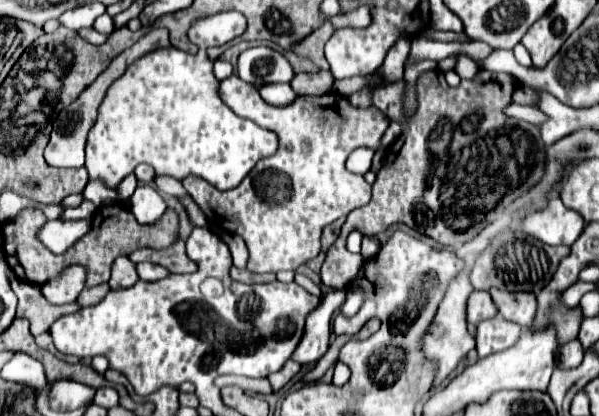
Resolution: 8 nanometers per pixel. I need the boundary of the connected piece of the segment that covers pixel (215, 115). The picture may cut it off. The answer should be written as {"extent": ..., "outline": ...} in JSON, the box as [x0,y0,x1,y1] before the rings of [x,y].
{"extent":[85,48,279,190],"outline":[[[159,48],[137,58],[127,72],[123,72],[109,88],[101,100],[97,120],[87,136],[85,144],[85,168],[89,180],[101,180],[107,188],[115,188],[127,174],[135,170],[137,164],[145,162],[153,166],[155,174],[167,174],[177,180],[185,176],[203,176],[209,184],[219,190],[235,188],[251,168],[275,154],[279,140],[275,132],[259,128],[255,122],[233,114],[219,96],[219,80],[213,74],[213,62],[207,58],[205,50],[195,56],[179,48]]]}

